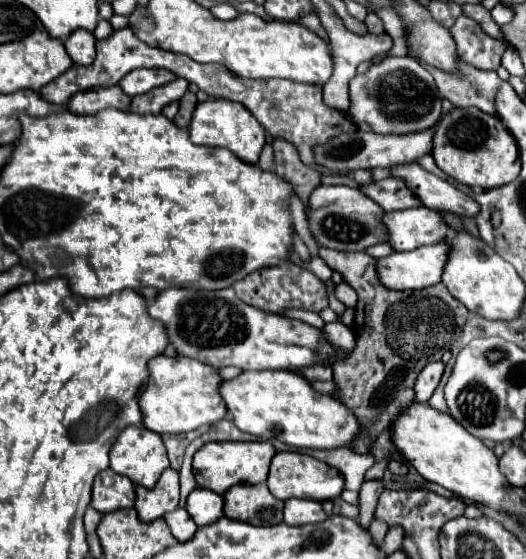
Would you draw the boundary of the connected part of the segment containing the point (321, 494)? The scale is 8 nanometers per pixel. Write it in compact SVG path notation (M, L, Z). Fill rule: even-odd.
M277 452L271 460L269 478L267 478L269 490L273 490L275 498L289 500L289 498L307 498L307 500L335 500L341 496L345 488L345 478L341 472L333 470L331 466L325 466L325 462L299 452Z

